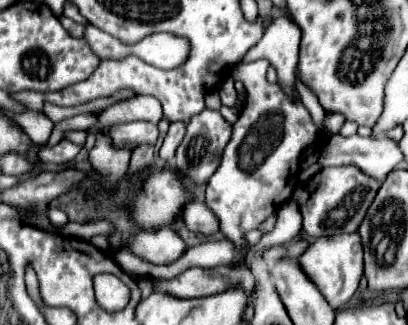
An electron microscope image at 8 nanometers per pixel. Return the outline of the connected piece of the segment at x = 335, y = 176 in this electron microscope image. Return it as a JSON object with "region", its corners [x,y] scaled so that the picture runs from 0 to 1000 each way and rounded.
{"region":[[[873,511],[789,517],[770,542],[765,597],[760,597],[760,566],[745,578],[730,578],[721,591],[721,615],[730,622],[735,652],[745,665],[750,720],[765,732],[789,732],[789,726],[809,726],[809,720],[873,714],[917,615],[926,578],[931,578],[931,560],[922,548],[892,535]]]}

